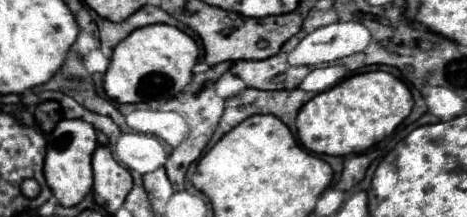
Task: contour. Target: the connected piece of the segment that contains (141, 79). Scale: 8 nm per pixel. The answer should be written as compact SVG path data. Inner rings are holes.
M149 25L133 31L127 35L115 49L109 61L109 69L103 75L103 89L109 99L117 103L141 103L141 101L153 101L153 99L171 99L175 97L189 81L191 81L191 69L195 67L199 59L199 47L197 43L183 31L171 25Z

